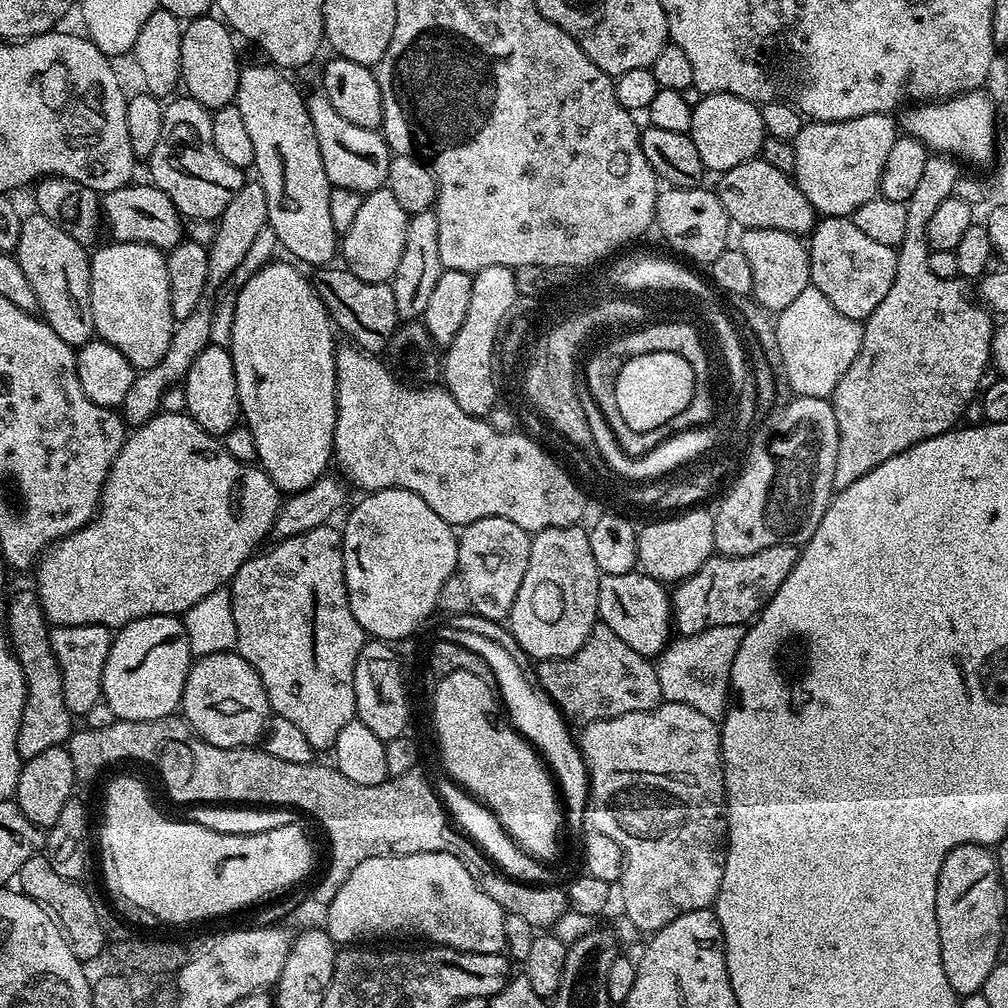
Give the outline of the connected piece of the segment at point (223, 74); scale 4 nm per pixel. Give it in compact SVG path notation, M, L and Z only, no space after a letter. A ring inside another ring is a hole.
M205 14L183 25L182 58L180 59L180 78L182 88L193 96L203 108L215 110L233 103L238 90L238 78L242 67L236 61L234 33L223 19L212 14Z

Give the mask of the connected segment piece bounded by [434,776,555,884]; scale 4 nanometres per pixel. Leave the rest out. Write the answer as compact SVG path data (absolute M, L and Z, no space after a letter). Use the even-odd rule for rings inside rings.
M449 777L435 783L437 795L449 813L453 823L471 840L471 838L484 850L483 855L493 860L491 863L503 874L512 880L522 881L524 884L549 884L555 881L553 872L543 861L534 859L508 836L495 814L489 811L475 797L469 795L458 783Z

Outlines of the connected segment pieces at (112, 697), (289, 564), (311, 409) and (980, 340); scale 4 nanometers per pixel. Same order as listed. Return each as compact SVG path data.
M179 615L143 616L125 624L113 635L110 654L102 670L103 703L114 710L117 720L146 722L171 716L180 707L193 659Z
M332 526L306 530L285 540L276 540L269 552L249 556L230 581L234 606L235 651L262 678L269 709L294 722L317 753L335 749L342 726L357 719L354 698L354 666L366 643L364 627L354 618L344 577L342 536Z
M268 262L265 268L260 268L244 285L240 288L240 293L235 293L234 296L234 326L232 327L232 343L230 345L230 351L232 353L232 361L234 362L234 374L236 375L236 385L238 386L238 402L240 403L240 414L243 420L243 423L250 430L250 434L254 434L254 446L256 447L256 460L258 461L259 467L263 468L264 473L267 474L270 479L276 483L276 487L280 489L281 493L291 494L294 492L301 492L310 487L315 480L322 475L325 475L329 471L330 465L334 460L334 449L332 443L334 442L334 430L336 429L336 349L338 347L338 341L332 337L332 332L334 333L334 325L329 317L326 306L321 302L320 299L316 296L316 290L312 287L311 279L306 275L303 276L299 272L301 269L297 267L295 263L287 262L288 264L270 264L274 262Z
M929 155L914 194L910 194L904 204L906 230L896 254L894 286L890 286L886 298L878 302L874 314L863 321L864 333L858 358L850 362L850 370L842 374L842 380L832 391L830 403L838 422L838 462L834 466L837 489L858 482L858 478L870 474L870 470L894 458L894 454L902 454L902 450L926 438L952 431L961 423L968 404L975 401L981 391L980 379L984 376L984 367L989 367L992 355L993 313L977 302L973 293L972 296L968 293L963 279L937 278L928 261L928 219L942 202L946 202L946 198L952 196L954 182L962 177L959 166L947 155Z

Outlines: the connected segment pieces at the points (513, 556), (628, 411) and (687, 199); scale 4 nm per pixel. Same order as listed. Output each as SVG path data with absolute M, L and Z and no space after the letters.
M478 518L478 522L463 525L456 545L456 567L469 594L471 611L484 620L507 621L512 615L514 598L518 598L518 586L526 578L532 536L522 526L514 526L510 518Z
M650 351L640 353L636 357L625 359L624 365L617 374L616 401L622 418L633 430L654 430L654 426L662 426L662 422L670 422L674 414L682 414L694 394L695 372L679 351Z
M665 187L656 197L655 227L660 227L664 240L676 252L681 252L685 261L693 260L696 264L711 266L714 258L729 247L728 228L730 221L722 202L716 197L715 191L695 188Z

